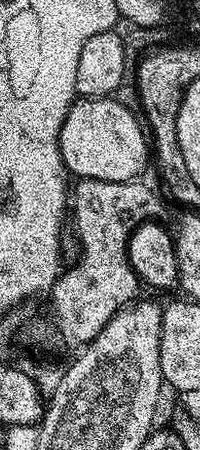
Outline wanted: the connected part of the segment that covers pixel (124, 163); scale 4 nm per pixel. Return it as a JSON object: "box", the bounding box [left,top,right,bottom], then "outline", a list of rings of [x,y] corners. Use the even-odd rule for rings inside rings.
{"box":[60,97,150,183],"outline":[[[80,97],[66,113],[66,121],[60,130],[60,156],[65,172],[69,176],[76,175],[77,180],[131,183],[143,176],[140,174],[144,166],[148,161],[150,163],[150,143],[138,115],[120,104],[115,97]]]}

